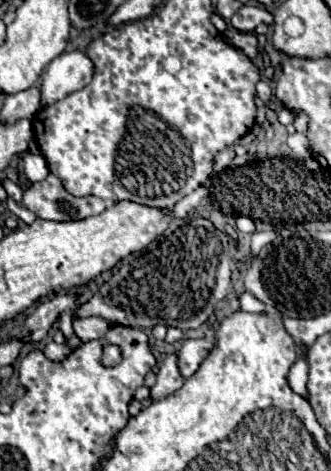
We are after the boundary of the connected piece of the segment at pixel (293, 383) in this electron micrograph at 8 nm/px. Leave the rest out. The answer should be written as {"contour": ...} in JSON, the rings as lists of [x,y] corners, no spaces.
{"contour":[[[305,354],[291,366],[291,370],[289,370],[289,386],[291,386],[291,390],[293,392],[297,392],[299,396],[303,396],[303,398],[309,398],[307,396],[307,390],[305,390],[305,386],[307,386],[307,372],[309,372],[309,366],[307,366],[307,358],[305,358]]]}

